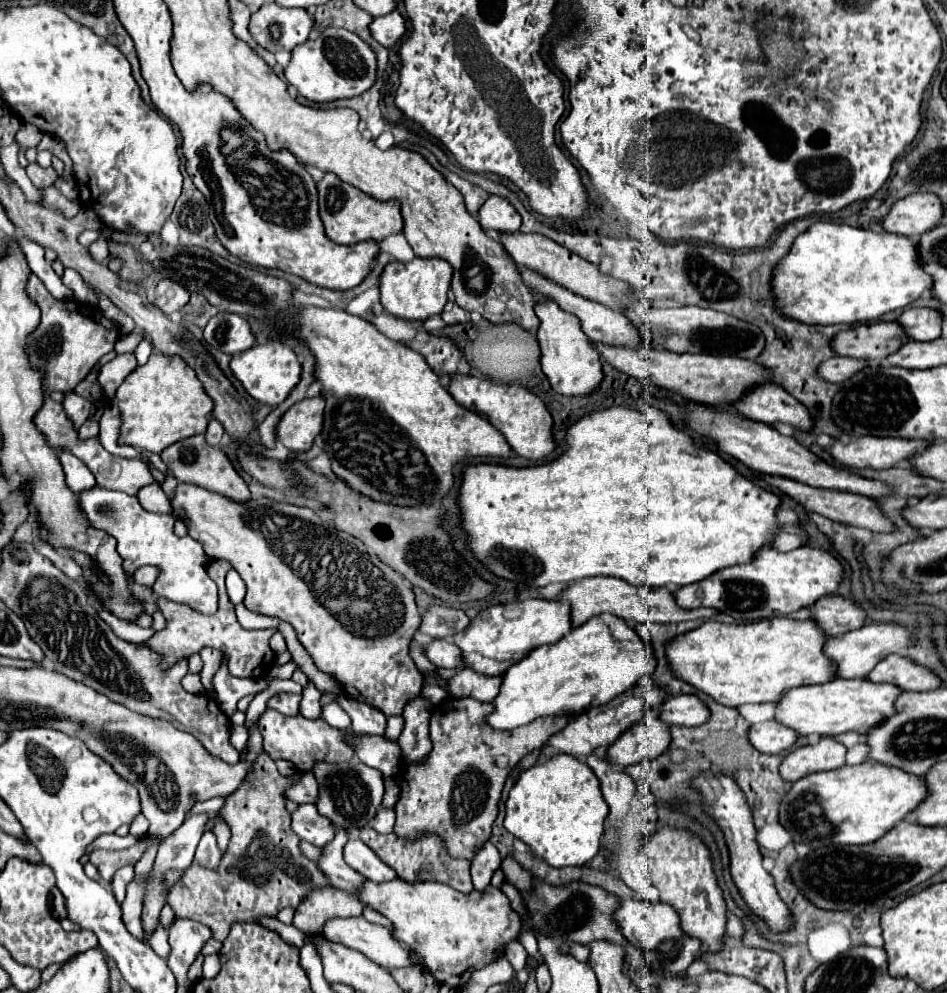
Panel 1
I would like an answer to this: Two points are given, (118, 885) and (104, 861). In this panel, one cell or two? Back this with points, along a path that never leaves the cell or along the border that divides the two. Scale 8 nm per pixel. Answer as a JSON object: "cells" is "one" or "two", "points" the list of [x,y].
{"cells":"two","points":[[111,889],[112,880],[116,872],[122,867],[126,867],[127,865],[135,865]]}

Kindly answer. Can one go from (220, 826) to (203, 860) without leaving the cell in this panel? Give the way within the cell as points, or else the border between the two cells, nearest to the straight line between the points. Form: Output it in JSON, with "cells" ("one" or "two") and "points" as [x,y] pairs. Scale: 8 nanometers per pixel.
{"cells":"two","points":[[210,827],[211,831],[213,832],[213,834],[215,834],[217,838],[218,847],[220,848],[223,854]]}

